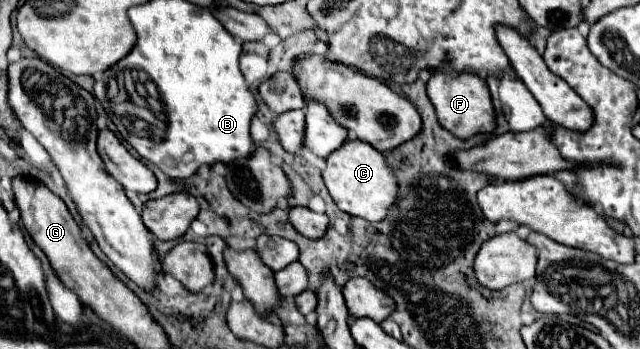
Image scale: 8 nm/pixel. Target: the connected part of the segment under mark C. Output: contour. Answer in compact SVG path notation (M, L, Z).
M348 137L332 155L326 157L326 169L322 171L322 177L338 209L364 217L366 221L384 219L386 209L396 199L398 181L392 169L386 165L384 155L356 137Z

